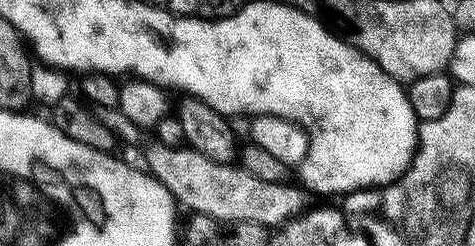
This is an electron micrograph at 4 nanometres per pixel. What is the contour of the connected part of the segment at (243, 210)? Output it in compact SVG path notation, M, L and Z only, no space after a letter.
M158 139L144 146L146 157L146 170L154 176L159 183L165 185L175 201L183 206L203 215L209 215L216 222L229 223L229 221L241 221L243 223L257 223L259 225L282 226L288 219L300 214L306 206L304 190L297 185L289 186L289 183L275 183L260 181L245 173L242 167L233 163L215 162L203 153L197 153L191 147L180 145L178 147L167 146Z

